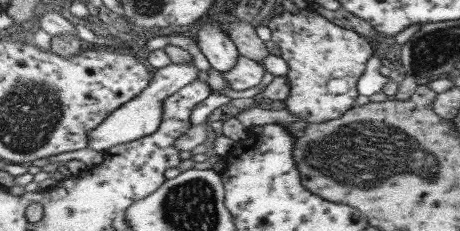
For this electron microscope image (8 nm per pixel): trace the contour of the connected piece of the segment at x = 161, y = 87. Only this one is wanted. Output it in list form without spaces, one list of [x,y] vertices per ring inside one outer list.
[[[192,61],[182,65],[173,63],[166,65],[166,67],[156,68],[154,70],[154,81],[150,82],[149,87],[144,92],[134,97],[131,102],[125,103],[126,105],[122,105],[117,112],[112,113],[97,128],[90,131],[88,147],[105,154],[114,145],[130,143],[153,134],[161,126],[166,99],[193,82],[198,75],[200,75],[200,70],[194,66]]]

